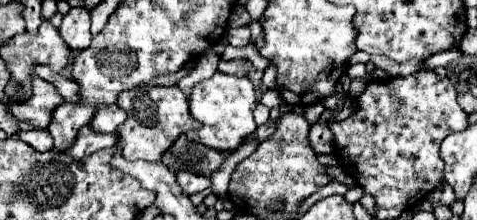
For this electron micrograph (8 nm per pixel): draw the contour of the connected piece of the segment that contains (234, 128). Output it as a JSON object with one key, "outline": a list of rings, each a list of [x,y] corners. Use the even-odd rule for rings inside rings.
{"outline":[[[216,71],[210,79],[196,83],[192,89],[190,113],[194,119],[202,123],[202,127],[198,131],[190,131],[188,139],[192,139],[194,143],[202,143],[204,147],[210,147],[220,153],[234,151],[256,129],[256,123],[252,117],[252,111],[256,105],[258,101],[254,95],[252,81],[248,77],[234,77],[234,75],[224,75]]]}

